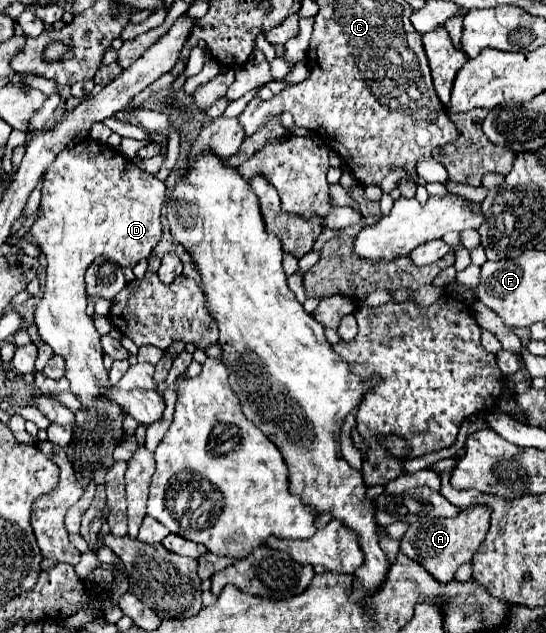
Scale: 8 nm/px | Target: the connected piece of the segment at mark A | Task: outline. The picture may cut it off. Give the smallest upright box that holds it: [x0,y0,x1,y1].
[400,506,490,584]

